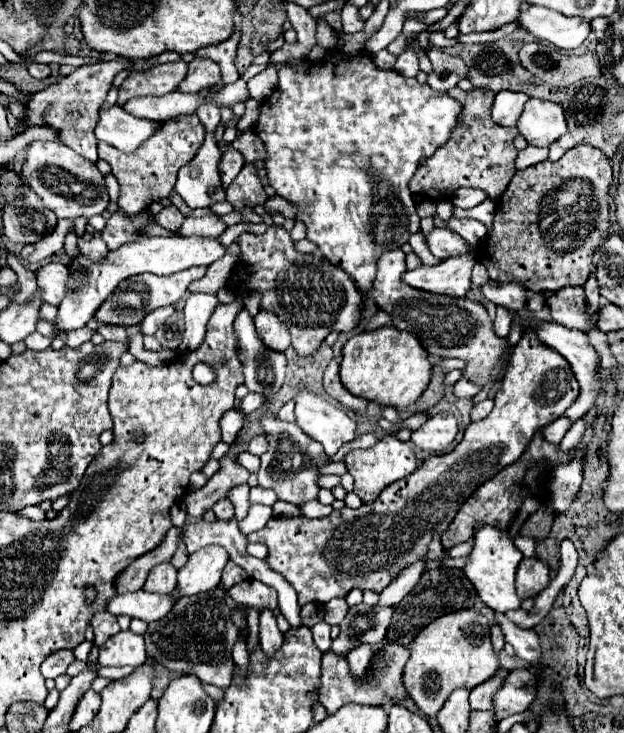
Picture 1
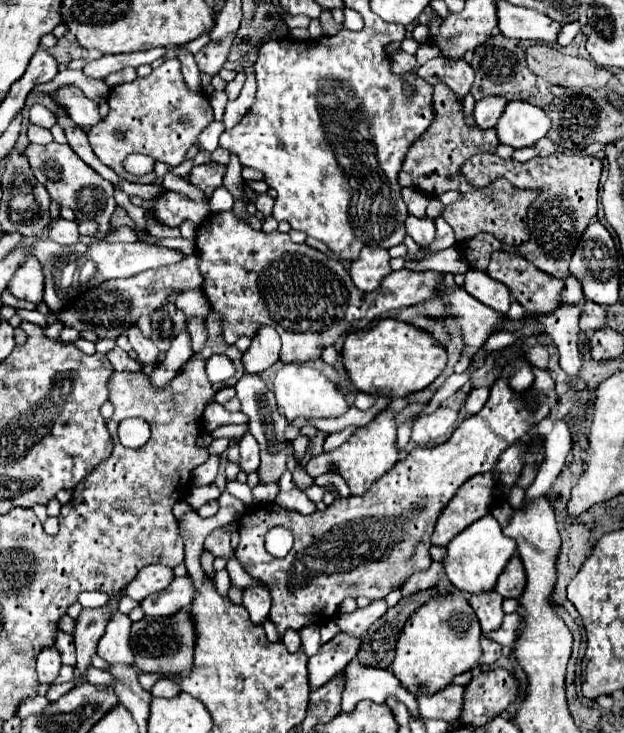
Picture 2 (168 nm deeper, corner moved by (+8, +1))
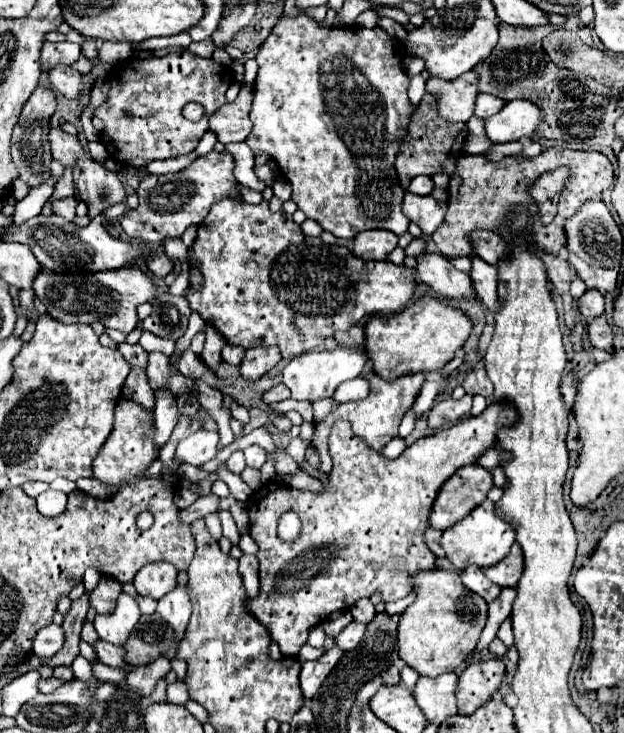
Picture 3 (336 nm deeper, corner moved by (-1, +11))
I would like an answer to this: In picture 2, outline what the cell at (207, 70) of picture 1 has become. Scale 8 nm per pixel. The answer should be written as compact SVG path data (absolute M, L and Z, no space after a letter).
M236 33L228 35L226 39L220 39L220 41L210 41L206 47L202 47L194 55L200 71L204 71L208 75L216 75L228 59L228 49L230 49L234 37L236 37Z

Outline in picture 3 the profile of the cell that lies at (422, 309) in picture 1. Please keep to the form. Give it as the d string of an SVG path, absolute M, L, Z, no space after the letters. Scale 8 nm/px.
M383 229L363 231L355 237L353 253L363 261L385 261L387 255L397 247L397 235Z

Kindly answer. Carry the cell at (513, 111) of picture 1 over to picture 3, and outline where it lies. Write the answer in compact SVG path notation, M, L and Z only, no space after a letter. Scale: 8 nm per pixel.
M479 93L477 95L477 109L475 109L475 115L481 117L481 119L487 119L487 117L493 117L497 115L503 107L505 107L505 101L495 97L495 95L489 95L489 93Z

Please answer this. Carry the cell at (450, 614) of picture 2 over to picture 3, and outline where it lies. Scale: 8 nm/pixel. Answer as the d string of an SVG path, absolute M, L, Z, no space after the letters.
M423 571L415 577L413 591L417 599L399 621L399 657L425 677L451 673L473 653L487 621L487 603L461 583L457 571Z

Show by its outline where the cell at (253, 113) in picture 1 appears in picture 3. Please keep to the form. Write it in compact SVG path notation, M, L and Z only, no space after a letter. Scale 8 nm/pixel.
M227 197L227 199L223 199L223 201L219 201L219 203L215 203L211 207L209 215L203 219L203 225L199 225L195 243L189 247L189 263L195 265L195 267L199 267L201 273L203 273L203 287L201 287L201 291L187 295L191 309L197 311L205 321L211 321L215 325L215 329L227 339L227 343L241 345L245 349L249 349L249 347L277 345L281 349L281 355L285 359L295 359L295 357L303 355L305 351L319 349L327 337L333 337L337 331L351 329L363 317L399 313L401 309L405 309L405 305L409 303L409 299L413 297L413 293L417 289L415 269L411 269L407 265L395 265L391 261L363 261L363 259L355 257L347 247L327 245L319 237L307 237L307 235L303 235L301 227L293 223L291 215L287 215L287 213L271 213L269 207L267 207L267 201L261 201L259 205L251 205L251 203L247 203L247 201L239 199L239 197Z

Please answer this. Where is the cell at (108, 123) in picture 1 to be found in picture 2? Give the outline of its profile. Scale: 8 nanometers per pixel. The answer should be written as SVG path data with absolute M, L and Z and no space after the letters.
M62 85L52 93L52 101L62 107L76 125L96 125L100 121L98 105L90 101L78 87Z

